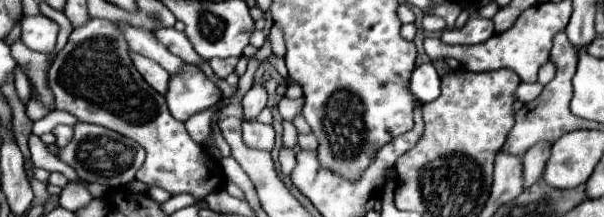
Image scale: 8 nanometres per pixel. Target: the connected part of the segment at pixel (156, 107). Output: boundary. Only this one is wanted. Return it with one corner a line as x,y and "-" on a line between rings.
94,18
86,26
76,28
70,34
68,44
64,46
64,50
58,52
52,68
48,70
48,86
54,92
58,110
66,110
66,112
74,114
80,122
98,124
98,126
104,126
118,134
124,134
126,138
136,140
146,150
144,166
137,172
136,180
148,186
164,188
170,194
186,192
186,194
196,196
198,200
204,200
206,194
210,194
214,188
218,188
224,182
224,174
220,172
220,166
216,162
212,162
208,152
190,138
184,124
170,116
166,98
162,94
158,94
134,68
128,42
114,22

